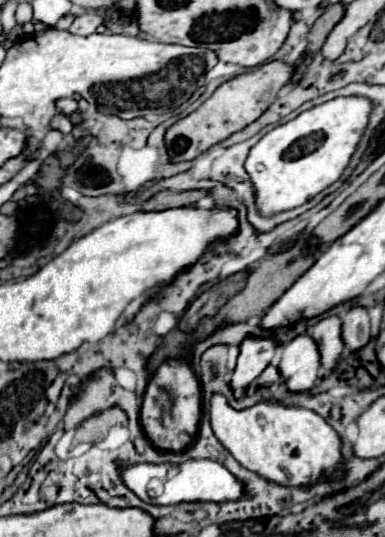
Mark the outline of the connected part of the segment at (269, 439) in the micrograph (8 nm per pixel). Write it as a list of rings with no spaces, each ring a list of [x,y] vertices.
[[[214,394],[210,400],[210,424],[222,446],[248,470],[278,482],[278,484],[312,484],[312,480],[328,480],[328,476],[338,478],[342,456],[340,438],[334,428],[316,412],[302,406],[284,406],[278,400],[262,400],[250,408],[236,410],[228,404],[224,394]]]

